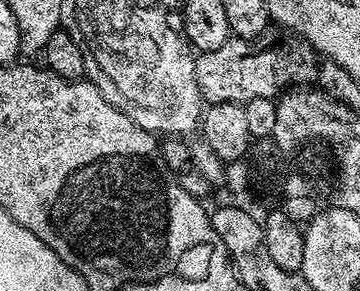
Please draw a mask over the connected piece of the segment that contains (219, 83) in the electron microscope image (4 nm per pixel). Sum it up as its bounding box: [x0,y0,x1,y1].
[194,36,319,104]

